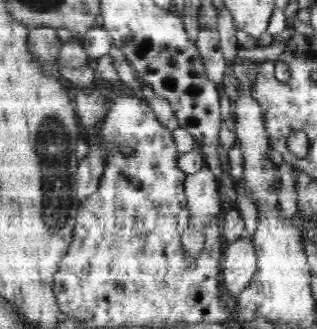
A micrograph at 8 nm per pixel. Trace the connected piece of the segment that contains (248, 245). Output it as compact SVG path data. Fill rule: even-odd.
M254 238L239 239L237 242L230 244L223 253L223 272L222 279L225 281L225 291L230 296L238 296L248 284L252 281L254 274L258 270L258 261L256 249L254 249Z

